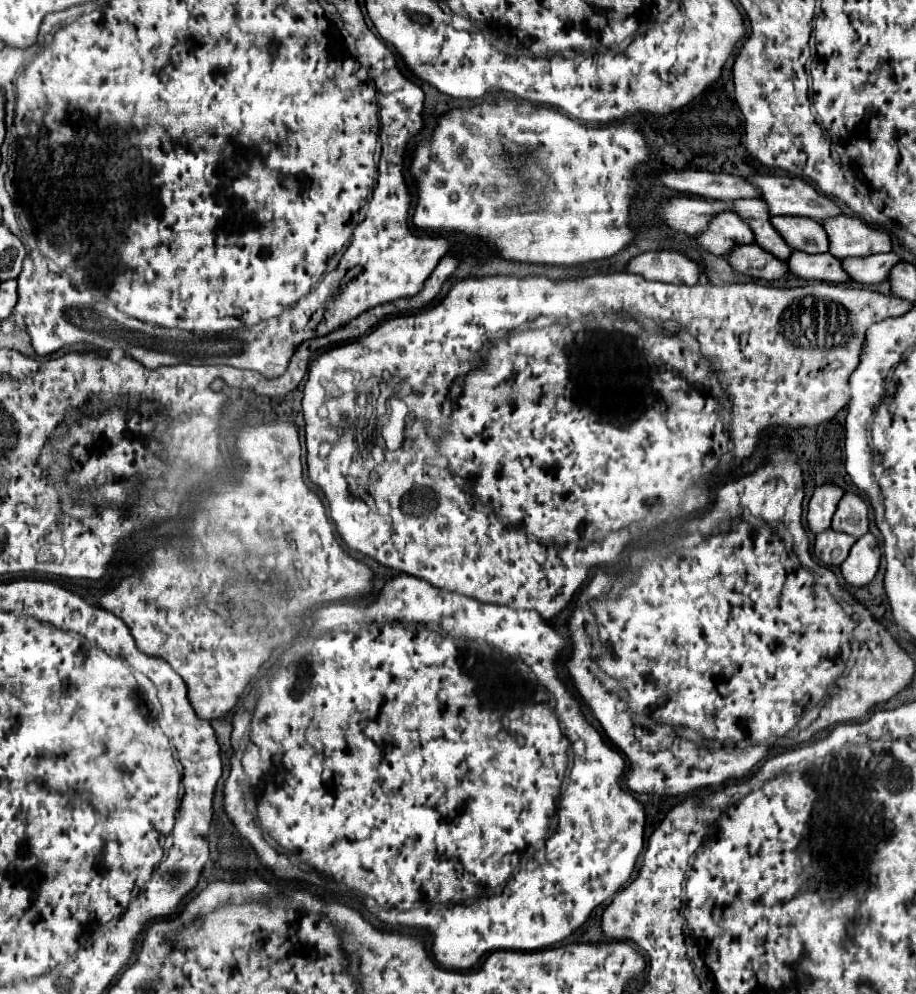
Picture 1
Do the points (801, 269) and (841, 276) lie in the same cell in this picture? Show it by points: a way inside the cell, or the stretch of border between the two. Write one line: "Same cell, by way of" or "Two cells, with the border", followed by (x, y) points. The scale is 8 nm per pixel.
Same cell, by way of (821, 275)

